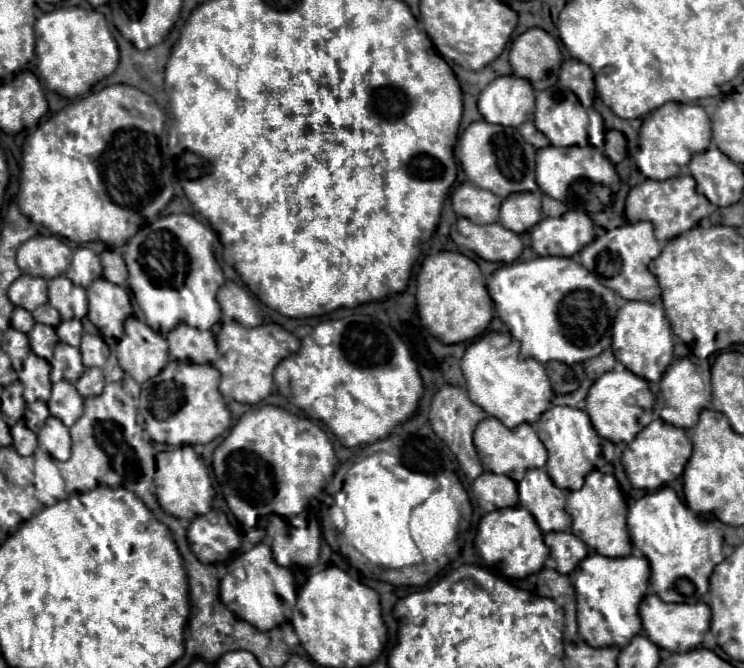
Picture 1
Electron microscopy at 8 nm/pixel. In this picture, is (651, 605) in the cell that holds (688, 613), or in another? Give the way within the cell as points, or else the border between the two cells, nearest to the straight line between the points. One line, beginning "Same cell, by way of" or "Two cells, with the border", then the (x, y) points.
Same cell, by way of (668, 619)

